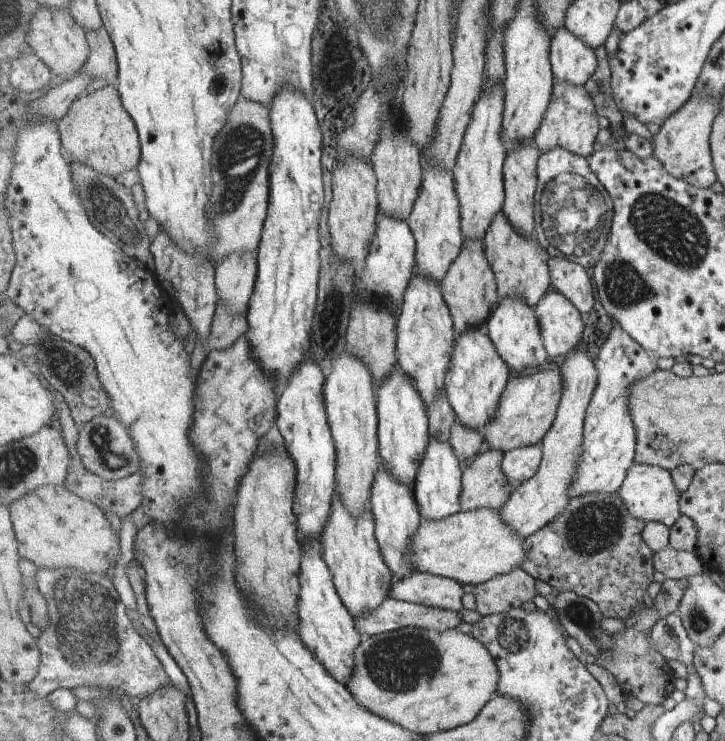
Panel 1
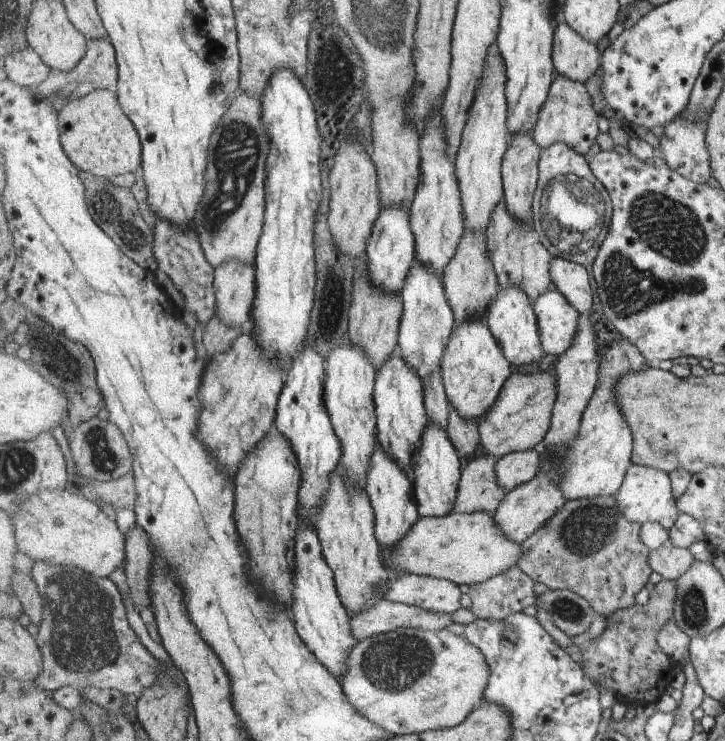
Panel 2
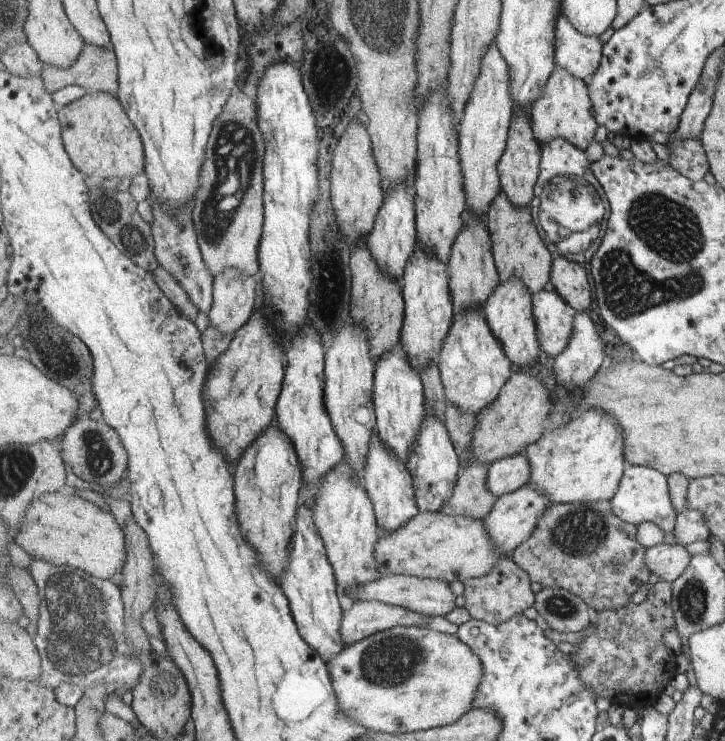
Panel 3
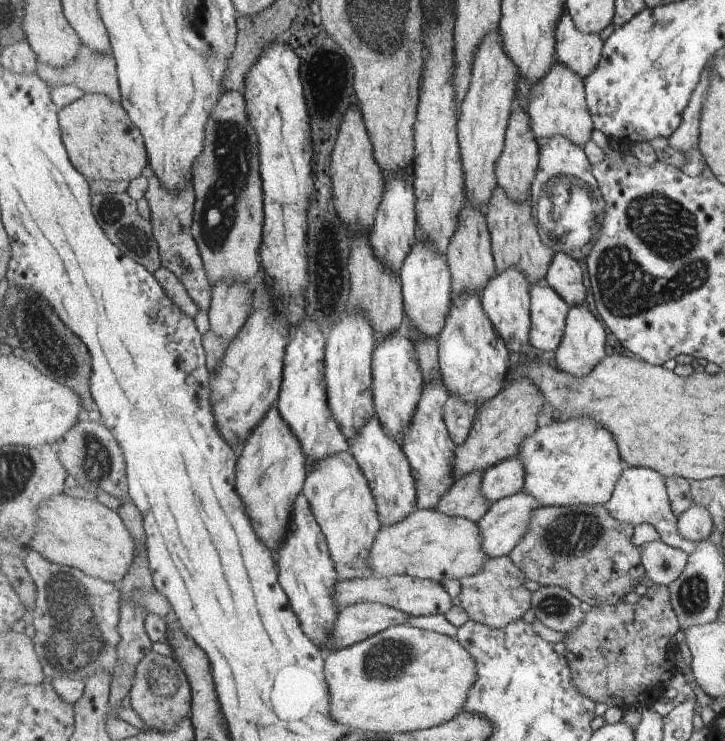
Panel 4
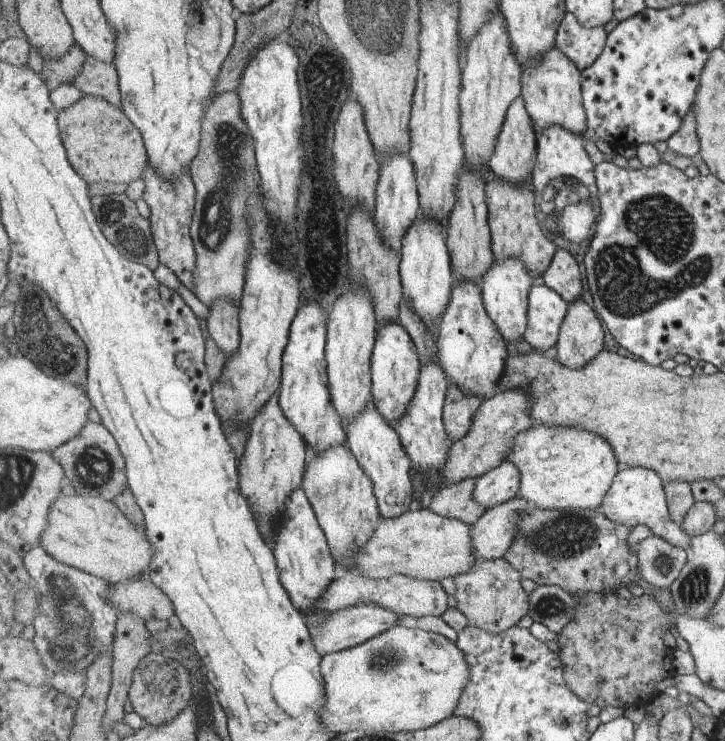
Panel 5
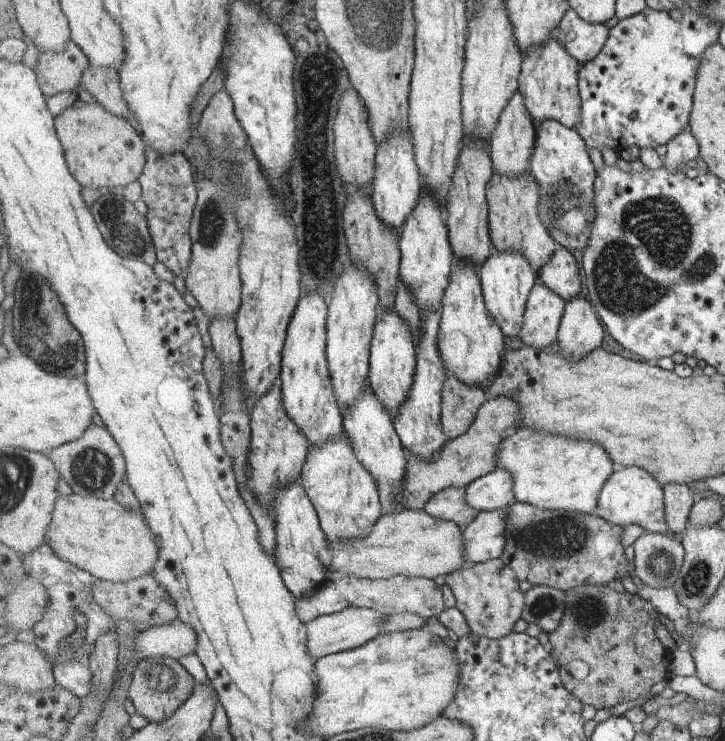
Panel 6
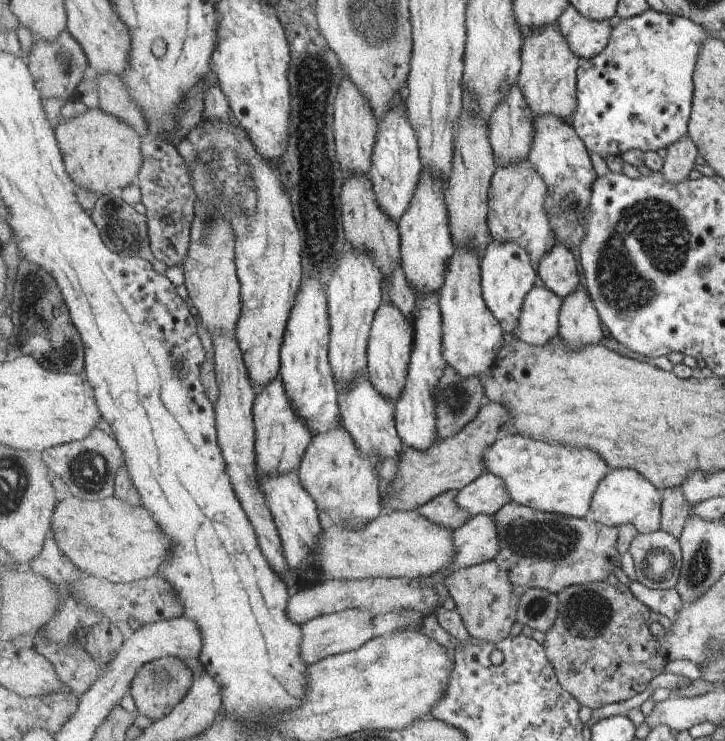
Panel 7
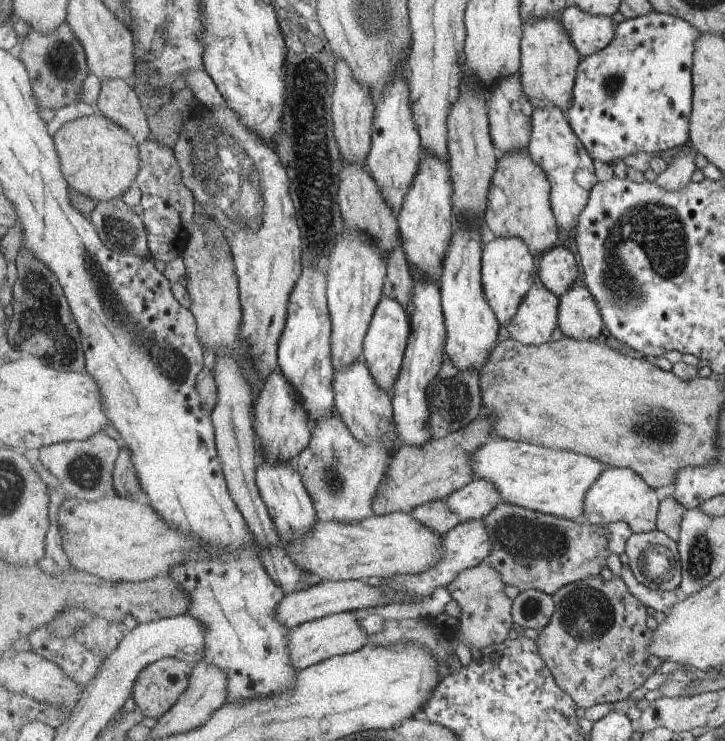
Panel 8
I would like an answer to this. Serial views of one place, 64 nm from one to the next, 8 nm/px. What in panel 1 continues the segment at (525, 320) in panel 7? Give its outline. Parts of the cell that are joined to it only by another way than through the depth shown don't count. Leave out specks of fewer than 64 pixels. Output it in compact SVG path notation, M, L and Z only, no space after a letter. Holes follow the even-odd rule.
M557 290L548 292L534 310L551 356L567 357L584 343L585 316L565 294Z

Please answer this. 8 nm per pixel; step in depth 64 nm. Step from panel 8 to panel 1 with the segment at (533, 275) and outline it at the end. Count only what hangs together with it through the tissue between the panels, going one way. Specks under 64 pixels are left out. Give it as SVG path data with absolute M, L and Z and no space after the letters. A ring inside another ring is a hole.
M502 298L486 322L484 327L491 337L499 354L509 363L511 369L517 372L525 368L539 368L547 362L549 353L545 348L544 338L541 332L540 319L534 308L521 298Z

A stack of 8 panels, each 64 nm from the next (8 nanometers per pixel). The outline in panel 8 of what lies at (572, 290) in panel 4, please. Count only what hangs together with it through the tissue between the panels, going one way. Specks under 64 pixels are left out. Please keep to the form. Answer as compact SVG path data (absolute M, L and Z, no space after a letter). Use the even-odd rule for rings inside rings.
M563 243L544 254L538 261L542 284L559 298L565 296L579 276L575 254Z

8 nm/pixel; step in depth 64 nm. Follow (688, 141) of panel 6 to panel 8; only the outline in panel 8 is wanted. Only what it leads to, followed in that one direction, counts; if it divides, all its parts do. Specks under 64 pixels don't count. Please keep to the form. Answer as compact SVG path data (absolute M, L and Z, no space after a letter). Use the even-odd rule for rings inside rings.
M682 147L681 152L676 154L673 162L668 165L667 170L655 179L657 186L661 186L663 190L669 190L669 192L677 192L677 190L685 188L693 178L696 155L695 148L686 151L686 147Z

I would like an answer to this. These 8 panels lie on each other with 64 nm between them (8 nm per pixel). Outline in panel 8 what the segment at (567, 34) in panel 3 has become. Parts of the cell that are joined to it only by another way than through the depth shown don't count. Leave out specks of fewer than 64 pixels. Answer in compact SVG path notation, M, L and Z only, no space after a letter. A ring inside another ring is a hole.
M571 3L562 17L563 26L582 57L600 53L613 42L615 22L608 16L593 16Z

